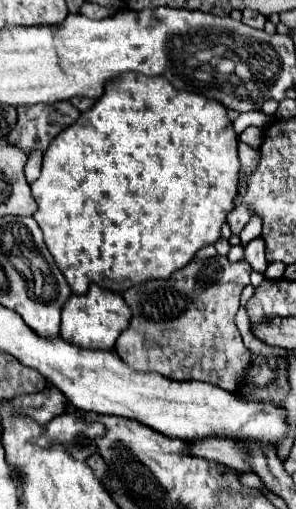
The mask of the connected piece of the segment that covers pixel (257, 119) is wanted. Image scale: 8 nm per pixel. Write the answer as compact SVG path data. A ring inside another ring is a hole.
M252 111L252 113L242 113L242 115L238 115L238 121L234 121L234 129L236 129L236 133L240 135L248 125L254 125L254 127L258 127L258 129L266 129L266 125L270 125L270 121L274 121L274 117L268 117L268 115L264 115L262 111Z

